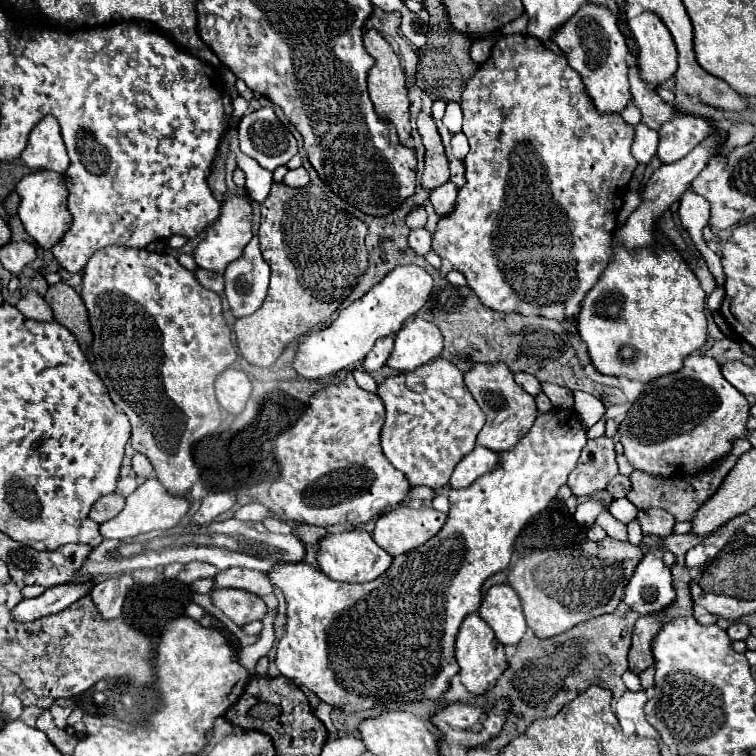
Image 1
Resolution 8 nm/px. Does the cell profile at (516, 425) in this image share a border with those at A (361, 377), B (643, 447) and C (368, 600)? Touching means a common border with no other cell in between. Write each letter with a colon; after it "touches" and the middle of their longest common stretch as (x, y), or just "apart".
A: apart
B: apart
C: touches (522, 437)

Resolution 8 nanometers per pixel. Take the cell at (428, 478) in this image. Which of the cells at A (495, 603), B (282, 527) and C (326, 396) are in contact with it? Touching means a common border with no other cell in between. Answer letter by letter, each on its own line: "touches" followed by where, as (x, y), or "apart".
A: apart
B: apart
C: touches (382, 447)

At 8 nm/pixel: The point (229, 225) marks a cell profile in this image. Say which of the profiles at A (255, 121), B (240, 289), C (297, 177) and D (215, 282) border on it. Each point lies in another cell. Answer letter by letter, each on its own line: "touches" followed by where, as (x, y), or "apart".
A: apart
B: touches (239, 256)
C: apart
D: touches (209, 270)

